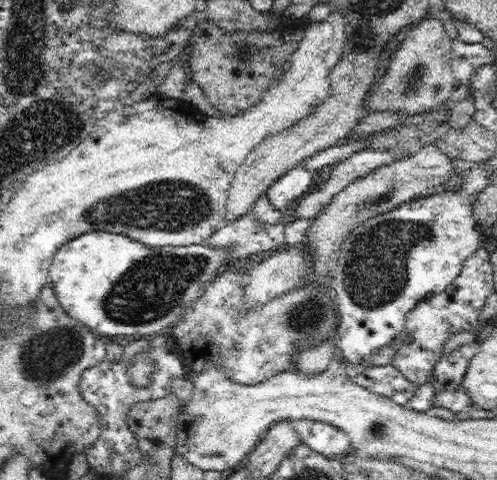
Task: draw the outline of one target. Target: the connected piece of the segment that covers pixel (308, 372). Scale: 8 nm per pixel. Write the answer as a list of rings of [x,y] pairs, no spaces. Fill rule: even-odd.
[[[335,337],[323,341],[314,347],[307,346],[295,355],[295,371],[305,376],[314,376],[328,369],[333,356],[339,356],[339,348],[336,348]]]

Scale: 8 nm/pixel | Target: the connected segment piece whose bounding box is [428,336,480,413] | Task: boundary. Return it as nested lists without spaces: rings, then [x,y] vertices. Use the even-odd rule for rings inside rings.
[[[477,336],[474,343],[464,344],[438,358],[433,376],[428,380],[434,385],[434,393],[436,393],[433,408],[449,408],[454,413],[471,408],[470,397],[461,383],[470,360],[477,353],[479,346],[479,336]]]

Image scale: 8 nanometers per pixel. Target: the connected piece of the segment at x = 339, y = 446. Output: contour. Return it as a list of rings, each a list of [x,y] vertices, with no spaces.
[[[309,418],[293,420],[292,426],[301,443],[327,458],[340,458],[352,451],[350,439],[337,426]]]

